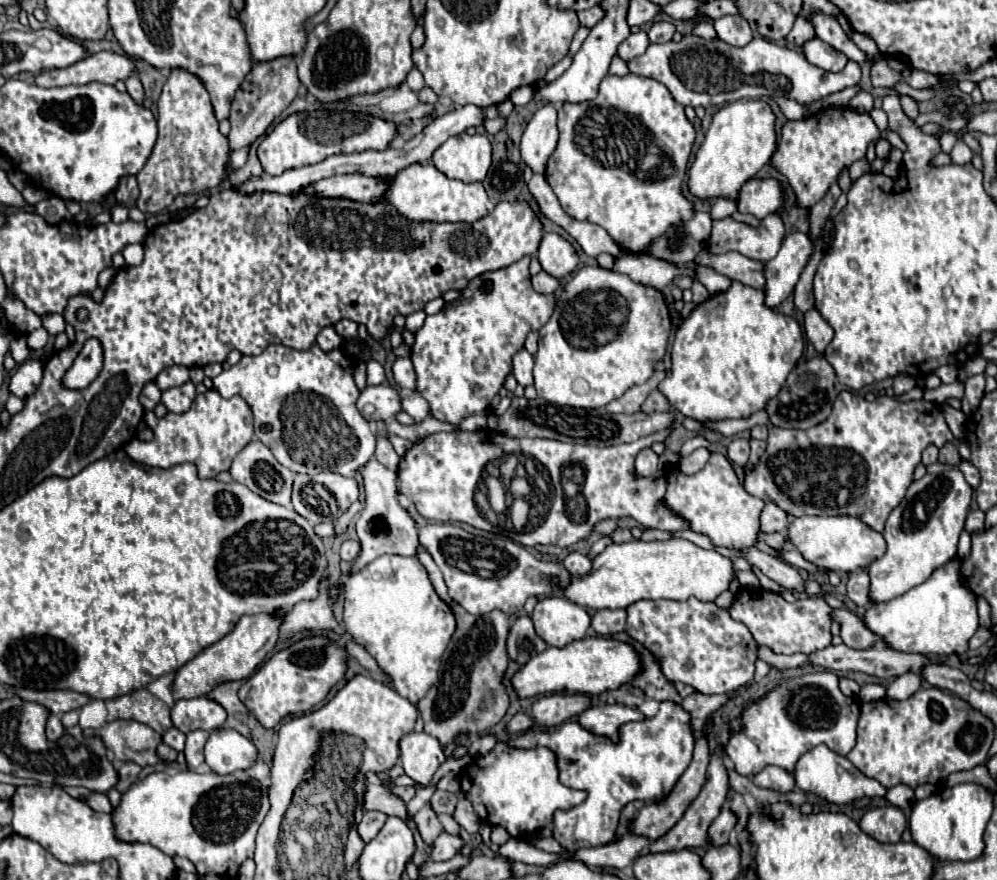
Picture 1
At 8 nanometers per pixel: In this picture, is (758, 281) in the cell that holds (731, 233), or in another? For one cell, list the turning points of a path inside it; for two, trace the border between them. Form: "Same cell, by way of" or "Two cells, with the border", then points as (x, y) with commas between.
Two cells, with the border (706, 249), (714, 255), (735, 251), (743, 254), (743, 256), (747, 256), (747, 258), (764, 263)

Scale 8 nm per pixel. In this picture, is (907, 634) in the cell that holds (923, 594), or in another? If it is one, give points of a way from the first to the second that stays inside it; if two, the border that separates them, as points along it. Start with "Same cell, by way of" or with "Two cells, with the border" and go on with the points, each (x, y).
Same cell, by way of (903, 628)

